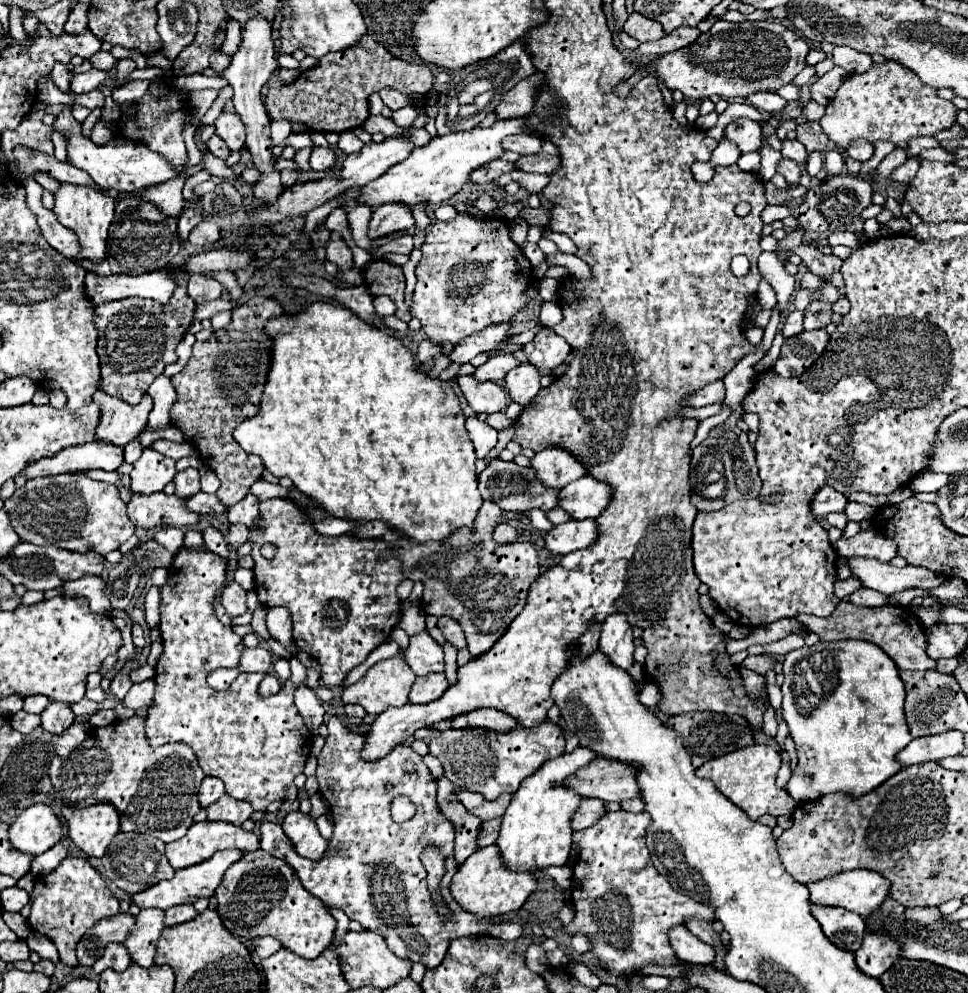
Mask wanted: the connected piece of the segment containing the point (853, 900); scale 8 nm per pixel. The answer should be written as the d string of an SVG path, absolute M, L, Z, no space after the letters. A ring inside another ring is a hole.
M850 870L850 872L836 874L832 878L824 878L814 884L808 884L808 890L810 890L810 902L814 902L814 904L840 906L840 908L846 908L846 910L856 912L862 918L866 918L868 914L872 914L876 910L878 904L882 904L888 898L890 882L886 882L886 878L882 878L882 874L872 872L872 870Z

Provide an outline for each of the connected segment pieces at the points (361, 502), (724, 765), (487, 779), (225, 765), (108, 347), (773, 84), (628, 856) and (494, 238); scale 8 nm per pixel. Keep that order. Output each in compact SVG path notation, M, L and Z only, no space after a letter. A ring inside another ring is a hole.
M314 302L294 314L282 314L266 322L266 336L272 342L270 348L270 374L266 376L262 402L258 404L258 414L254 418L246 418L234 430L236 442L254 456L260 456L264 466L278 478L288 476L294 486L314 498L322 508L326 508L336 518L352 518L352 520L384 520L390 528L402 530L406 536L416 542L428 540L444 540L452 530L460 526L472 526L478 508L482 506L482 496L478 492L476 472L474 472L474 444L470 440L468 430L464 428L464 412L460 402L450 386L450 382L442 382L440 378L432 380L426 372L416 368L416 358L398 338L386 334L380 328L368 326L360 320L352 310L330 304L330 302Z
M752 744L752 746L744 746L742 750L730 752L726 756L712 758L704 766L700 766L696 770L696 774L712 780L716 784L716 788L730 802L734 802L738 808L742 808L750 820L756 820L762 814L772 814L772 816L786 814L788 816L796 808L796 802L790 798L790 794L776 786L778 770L780 770L778 750L770 744Z
M546 720L532 730L518 728L510 734L490 734L490 730L444 730L430 740L430 754L440 760L444 776L460 790L482 794L486 800L498 798L502 792L516 792L520 782L534 774L546 760L564 754L564 730Z
M206 546L196 550L182 548L178 550L178 554L174 554L174 562L168 570L168 580L164 586L160 586L160 634L164 652L156 664L158 686L154 704L148 708L146 716L146 736L152 746L160 746L166 742L188 744L196 752L206 776L218 776L232 798L250 802L254 810L266 810L266 806L274 800L296 798L298 788L294 786L294 778L304 770L304 764L312 748L312 734L294 704L296 690L306 684L306 666L296 656L289 658L290 678L282 684L282 690L270 698L258 696L258 684L266 675L261 672L258 674L240 672L232 686L224 692L212 690L206 684L206 676L212 670L238 668L244 650L242 638L236 636L230 626L224 626L214 612L214 602L222 586L226 586L226 576L228 560L210 552Z
M182 272L176 276L178 288L168 304L158 304L148 298L124 298L118 302L106 302L94 310L94 324L98 328L98 356L100 356L100 388L108 394L136 404L146 394L164 366L178 360L176 344L188 332L194 320L196 304L188 296L188 277Z
M718 20L710 32L700 34L690 46L664 54L646 66L640 66L630 78L614 88L620 98L630 96L632 86L646 74L656 74L658 80L672 92L682 92L692 102L702 102L714 94L722 98L746 98L756 92L776 92L780 86L792 82L792 78L806 66L806 54L810 46L802 36L784 24L770 22L740 22L732 24Z
M620 810L608 812L598 824L572 834L572 842L580 852L572 878L576 916L566 932L586 936L600 966L612 976L638 974L646 964L676 964L678 958L668 940L670 928L688 920L714 922L714 906L674 892L668 880L652 866L646 850L646 826L650 826L650 814Z
M460 214L450 222L436 222L422 244L422 260L416 268L416 288L412 298L410 314L422 322L422 328L434 344L452 342L458 344L466 336L484 330L490 324L510 320L518 310L522 310L528 302L528 286L532 282L532 264L522 254L520 246L510 238L510 226L504 218L486 216L484 220L476 220L470 214Z

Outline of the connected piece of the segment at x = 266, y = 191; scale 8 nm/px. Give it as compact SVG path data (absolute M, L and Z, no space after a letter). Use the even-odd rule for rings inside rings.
M256 16L246 22L242 30L242 46L238 54L232 58L230 66L222 72L222 78L228 80L228 84L234 88L234 108L240 114L244 126L246 126L246 148L252 154L254 166L262 172L262 178L254 184L254 194L260 198L264 204L272 204L278 194L284 190L280 184L280 172L274 168L274 158L272 158L272 142L270 142L270 120L266 116L266 108L262 102L262 86L268 82L270 74L278 68L276 62L276 52L274 52L274 40L272 40L272 24L266 22L262 16Z

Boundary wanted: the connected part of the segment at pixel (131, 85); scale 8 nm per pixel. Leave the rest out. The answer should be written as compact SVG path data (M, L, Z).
M133 80L112 90L112 98L118 104L124 102L138 102L147 92L151 81Z

